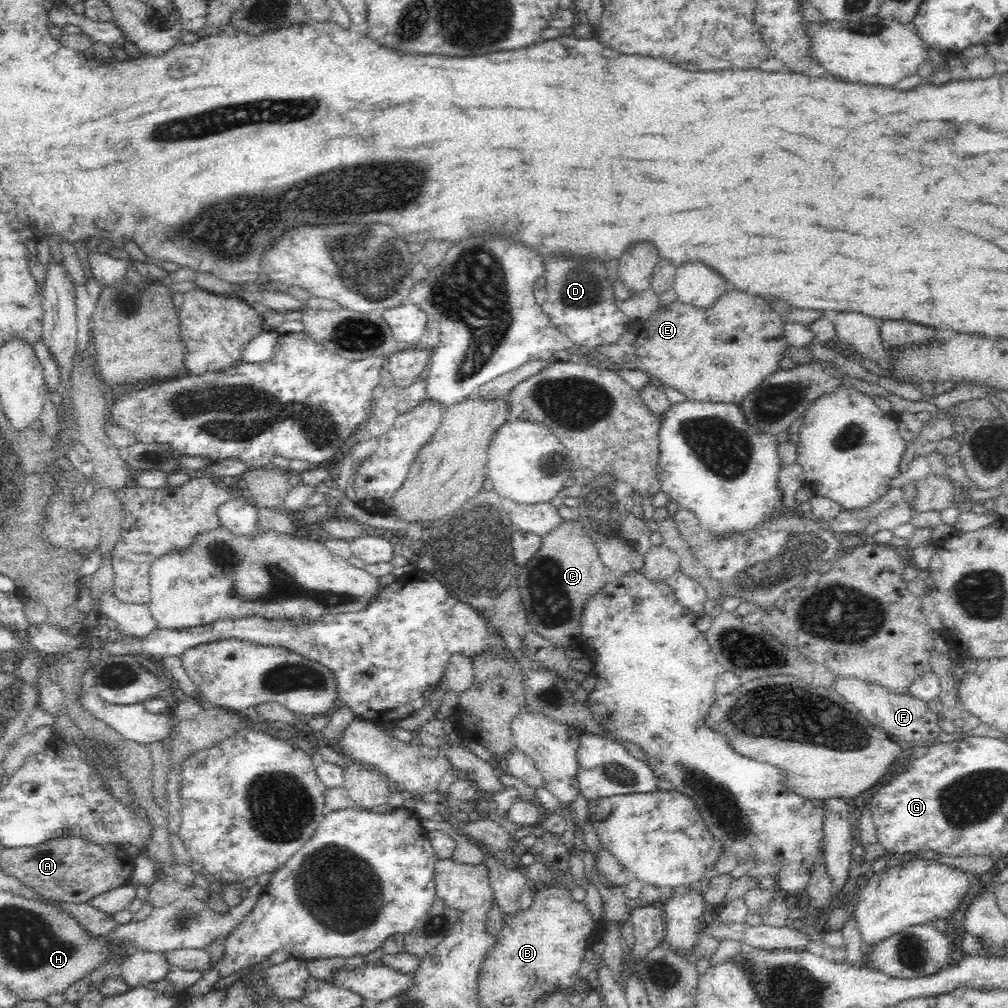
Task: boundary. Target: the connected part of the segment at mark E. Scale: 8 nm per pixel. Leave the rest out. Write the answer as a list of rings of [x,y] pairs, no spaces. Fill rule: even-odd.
[[[738,290],[726,292],[724,298],[718,298],[710,308],[696,308],[679,300],[667,306],[660,306],[645,321],[628,321],[624,334],[606,346],[594,346],[591,350],[607,356],[612,362],[619,364],[624,370],[641,370],[651,378],[659,379],[662,384],[676,388],[690,402],[722,402],[739,404],[754,387],[764,378],[770,377],[780,367],[778,362],[787,356],[789,344],[784,338],[784,322],[780,314],[770,310],[766,300],[742,294]]]

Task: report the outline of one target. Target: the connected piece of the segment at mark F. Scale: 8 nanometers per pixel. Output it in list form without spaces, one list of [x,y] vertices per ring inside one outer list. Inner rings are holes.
[[[836,676],[833,689],[850,702],[864,715],[870,723],[881,726],[882,731],[891,737],[906,742],[922,745],[934,742],[942,732],[938,720],[940,716],[928,709],[928,703],[914,698],[911,694],[892,693],[883,686],[870,684],[860,679]]]

